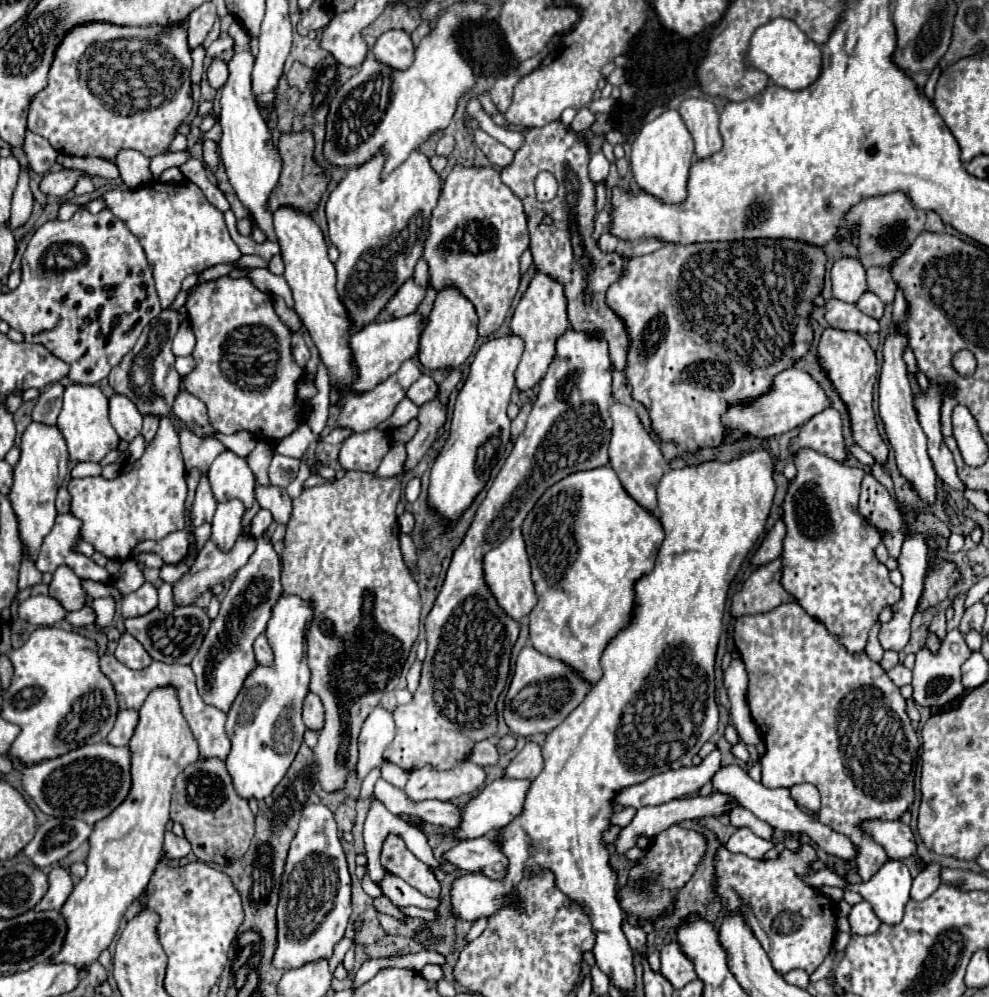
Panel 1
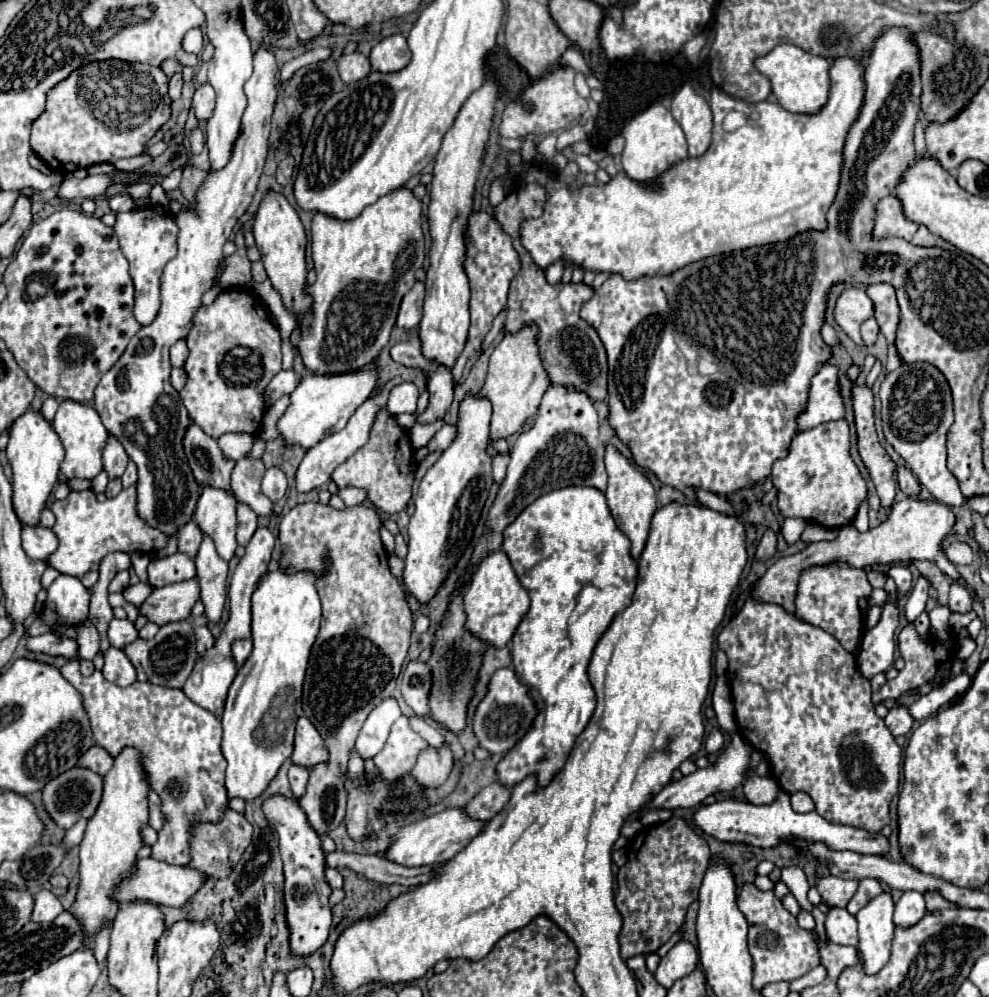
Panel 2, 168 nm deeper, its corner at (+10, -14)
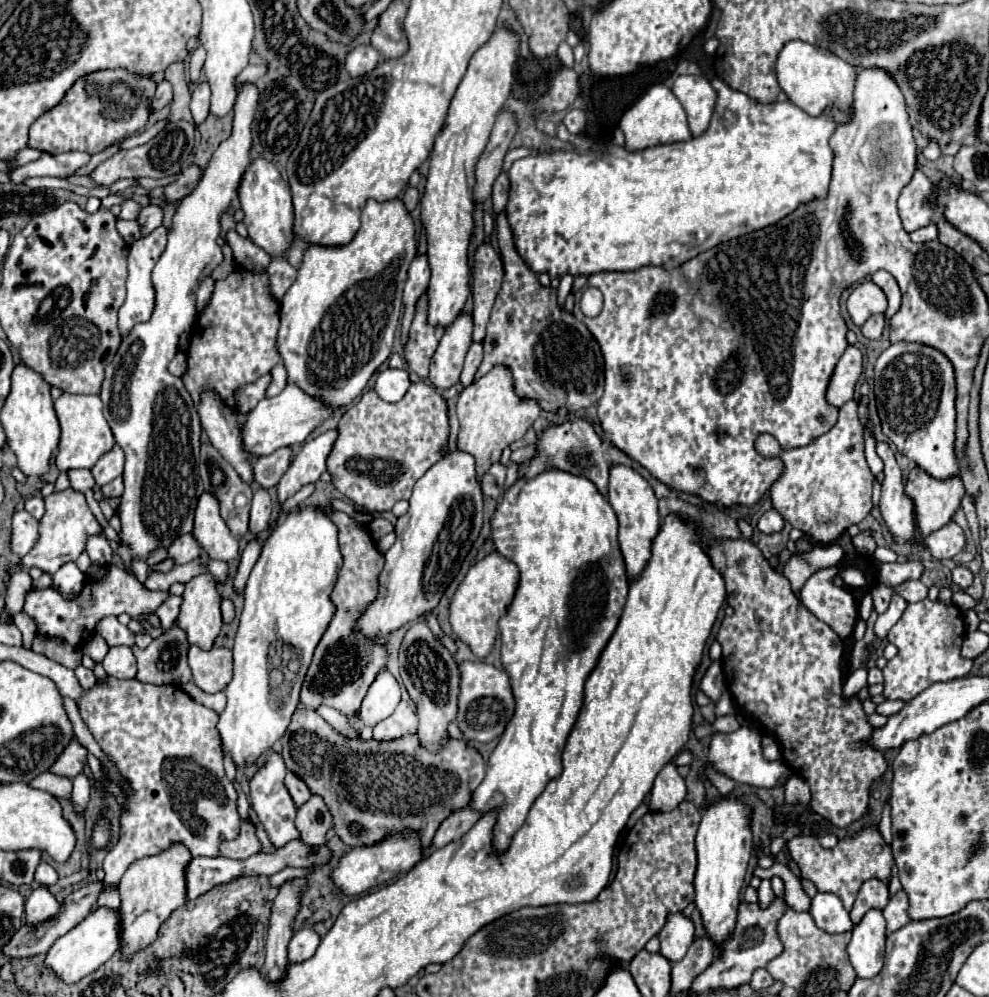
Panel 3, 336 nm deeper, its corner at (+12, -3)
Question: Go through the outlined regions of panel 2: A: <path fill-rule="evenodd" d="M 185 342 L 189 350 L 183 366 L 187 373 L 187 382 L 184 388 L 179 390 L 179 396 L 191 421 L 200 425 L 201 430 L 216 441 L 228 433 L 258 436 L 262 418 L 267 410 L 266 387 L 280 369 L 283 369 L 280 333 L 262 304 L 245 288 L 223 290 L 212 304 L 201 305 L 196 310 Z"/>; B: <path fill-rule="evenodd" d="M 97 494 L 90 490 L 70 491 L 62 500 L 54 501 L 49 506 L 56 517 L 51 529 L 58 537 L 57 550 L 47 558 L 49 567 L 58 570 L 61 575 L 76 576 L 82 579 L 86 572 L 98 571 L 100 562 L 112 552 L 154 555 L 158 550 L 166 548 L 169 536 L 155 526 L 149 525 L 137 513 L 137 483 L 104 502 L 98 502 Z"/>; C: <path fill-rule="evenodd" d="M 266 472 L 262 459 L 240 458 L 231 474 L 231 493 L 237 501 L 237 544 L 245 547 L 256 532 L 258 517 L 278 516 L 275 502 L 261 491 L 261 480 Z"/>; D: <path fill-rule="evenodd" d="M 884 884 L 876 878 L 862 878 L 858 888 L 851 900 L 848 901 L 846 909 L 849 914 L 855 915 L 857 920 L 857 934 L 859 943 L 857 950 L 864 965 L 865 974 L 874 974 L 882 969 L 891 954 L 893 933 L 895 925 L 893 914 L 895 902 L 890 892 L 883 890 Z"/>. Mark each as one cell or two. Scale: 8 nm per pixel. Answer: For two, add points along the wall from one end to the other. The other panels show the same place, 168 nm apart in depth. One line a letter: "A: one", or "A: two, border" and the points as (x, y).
A: one
B: one
C: two, border (237, 503), (245, 503), (259, 516)
D: two, border (883, 891), (872, 897), (854, 914)

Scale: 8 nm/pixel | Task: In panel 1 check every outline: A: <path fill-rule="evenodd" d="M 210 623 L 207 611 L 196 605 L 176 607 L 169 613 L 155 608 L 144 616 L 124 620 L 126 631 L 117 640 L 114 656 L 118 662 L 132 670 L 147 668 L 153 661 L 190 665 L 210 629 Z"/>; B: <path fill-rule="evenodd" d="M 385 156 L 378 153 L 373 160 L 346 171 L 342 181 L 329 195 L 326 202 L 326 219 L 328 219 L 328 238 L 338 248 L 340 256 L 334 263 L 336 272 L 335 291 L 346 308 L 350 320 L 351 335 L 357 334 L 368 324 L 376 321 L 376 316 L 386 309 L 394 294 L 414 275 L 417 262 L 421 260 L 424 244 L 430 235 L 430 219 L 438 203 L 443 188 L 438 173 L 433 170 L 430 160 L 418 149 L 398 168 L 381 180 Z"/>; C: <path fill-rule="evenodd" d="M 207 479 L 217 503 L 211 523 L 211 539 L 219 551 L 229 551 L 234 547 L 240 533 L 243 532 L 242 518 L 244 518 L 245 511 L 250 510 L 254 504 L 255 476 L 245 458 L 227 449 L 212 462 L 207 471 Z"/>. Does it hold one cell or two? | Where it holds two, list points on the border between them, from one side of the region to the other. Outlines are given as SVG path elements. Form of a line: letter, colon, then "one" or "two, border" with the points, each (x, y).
A: two, border (125, 632), (127, 631), (153, 660)
B: one
C: two, border (217, 503), (235, 498), (242, 505), (244, 511)

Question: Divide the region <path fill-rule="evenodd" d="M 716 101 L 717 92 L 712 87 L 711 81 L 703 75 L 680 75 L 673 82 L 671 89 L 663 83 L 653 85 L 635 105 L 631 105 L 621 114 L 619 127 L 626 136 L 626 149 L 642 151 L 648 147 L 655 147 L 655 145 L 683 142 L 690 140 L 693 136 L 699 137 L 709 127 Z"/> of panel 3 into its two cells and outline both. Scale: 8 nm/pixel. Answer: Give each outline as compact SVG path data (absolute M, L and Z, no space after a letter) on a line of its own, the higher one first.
M680 75L671 87L684 111L694 137L708 129L717 101L717 92L703 75Z
M663 83L653 85L635 105L621 114L620 129L624 132L625 146L629 151L642 151L655 145L688 141L693 137L684 107L672 90Z

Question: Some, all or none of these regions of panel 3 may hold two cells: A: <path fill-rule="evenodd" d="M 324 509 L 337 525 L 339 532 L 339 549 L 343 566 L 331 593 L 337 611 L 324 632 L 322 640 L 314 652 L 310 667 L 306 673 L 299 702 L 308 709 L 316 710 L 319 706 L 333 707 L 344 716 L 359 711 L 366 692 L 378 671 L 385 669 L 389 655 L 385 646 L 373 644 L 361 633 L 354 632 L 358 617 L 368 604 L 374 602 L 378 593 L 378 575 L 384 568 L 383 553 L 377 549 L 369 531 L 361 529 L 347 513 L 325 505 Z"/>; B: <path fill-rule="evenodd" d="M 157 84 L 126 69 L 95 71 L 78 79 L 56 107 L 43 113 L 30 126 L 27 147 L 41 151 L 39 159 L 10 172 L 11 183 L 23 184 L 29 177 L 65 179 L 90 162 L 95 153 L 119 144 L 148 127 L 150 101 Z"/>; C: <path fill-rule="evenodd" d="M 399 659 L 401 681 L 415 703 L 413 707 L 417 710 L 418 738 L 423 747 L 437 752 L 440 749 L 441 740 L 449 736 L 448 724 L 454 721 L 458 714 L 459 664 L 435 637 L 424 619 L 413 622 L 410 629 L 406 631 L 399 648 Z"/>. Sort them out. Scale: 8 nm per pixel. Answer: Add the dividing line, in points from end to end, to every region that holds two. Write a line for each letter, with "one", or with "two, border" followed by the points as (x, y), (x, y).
A: one
B: two, border (41, 152), (55, 154), (77, 150), (88, 152), (91, 155)
C: one

